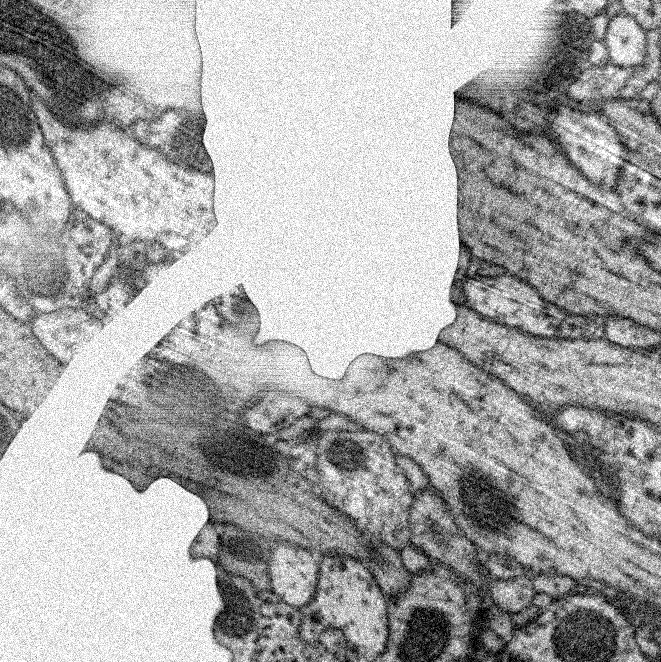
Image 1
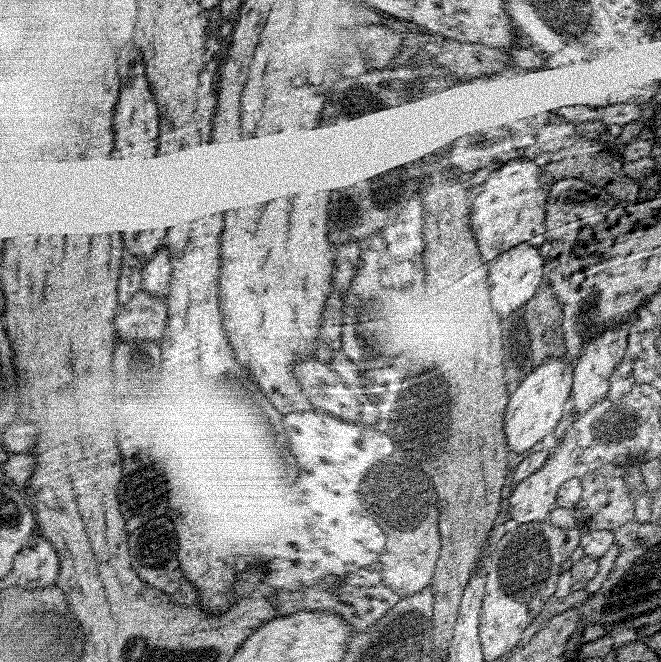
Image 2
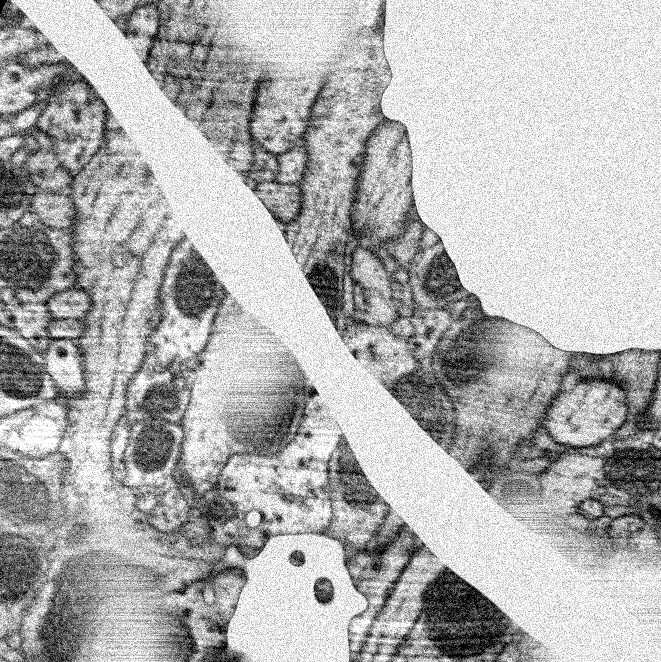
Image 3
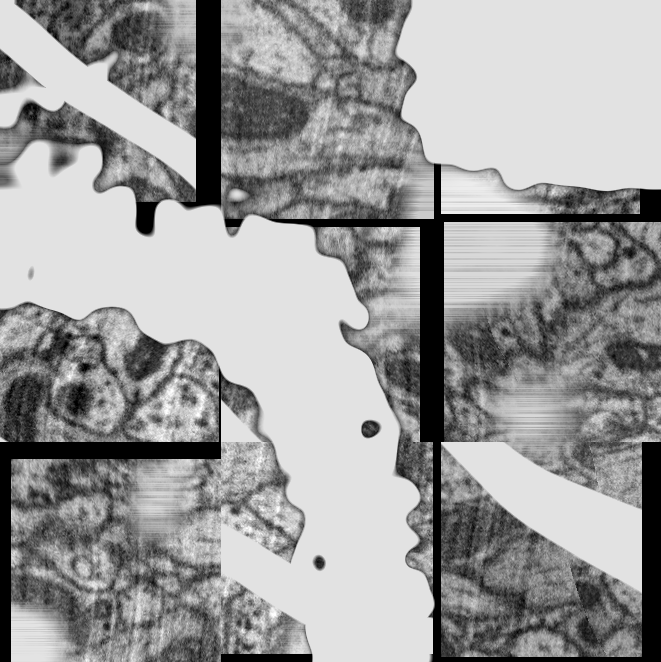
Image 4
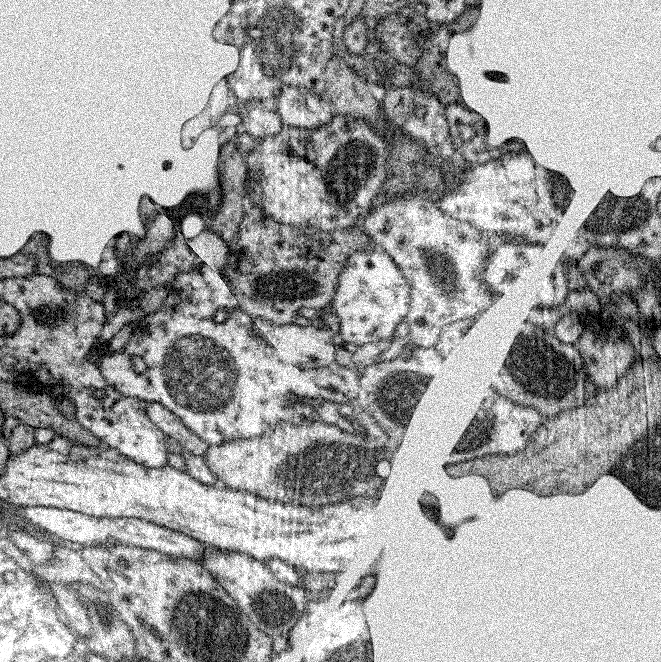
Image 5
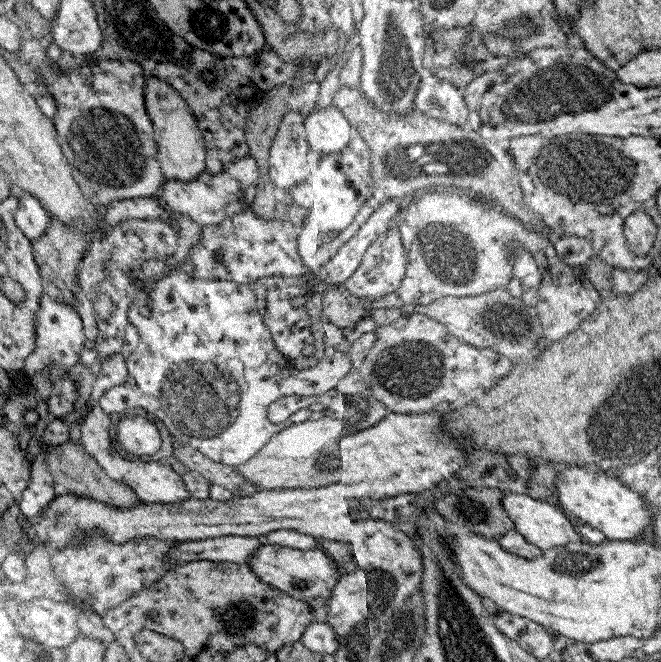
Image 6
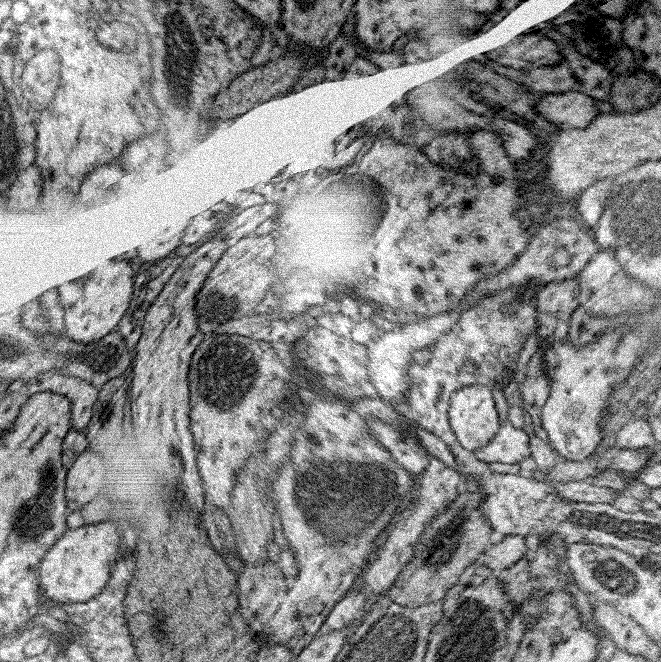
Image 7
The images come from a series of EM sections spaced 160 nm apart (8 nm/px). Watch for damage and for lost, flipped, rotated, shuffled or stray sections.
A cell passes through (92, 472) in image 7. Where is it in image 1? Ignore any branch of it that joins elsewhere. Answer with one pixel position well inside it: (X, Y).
(293, 570)

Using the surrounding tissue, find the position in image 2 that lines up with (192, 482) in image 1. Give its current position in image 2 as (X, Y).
(477, 450)

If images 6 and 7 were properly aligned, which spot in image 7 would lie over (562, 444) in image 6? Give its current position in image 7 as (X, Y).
(147, 528)

